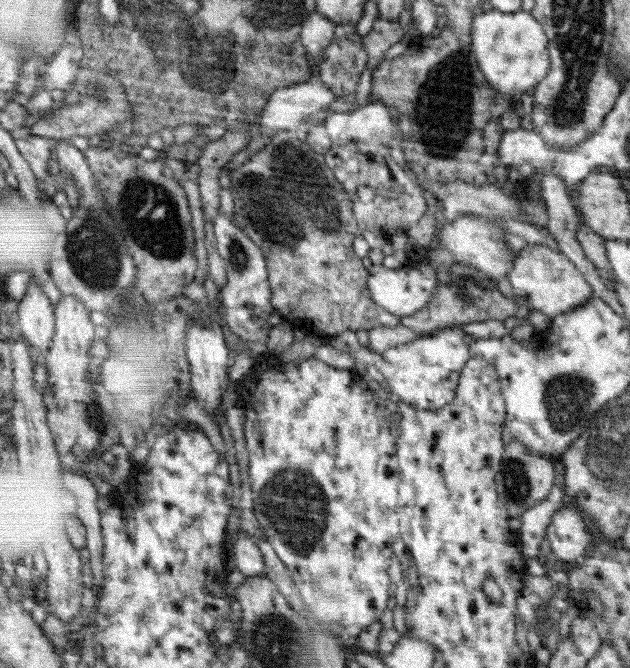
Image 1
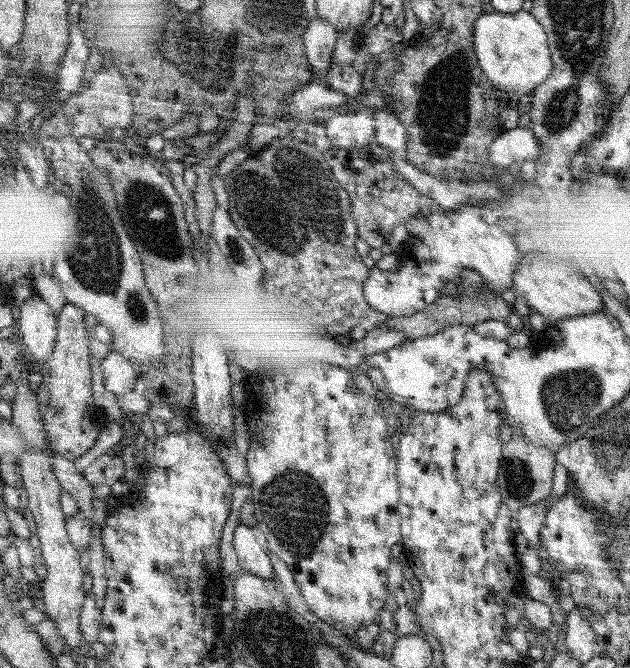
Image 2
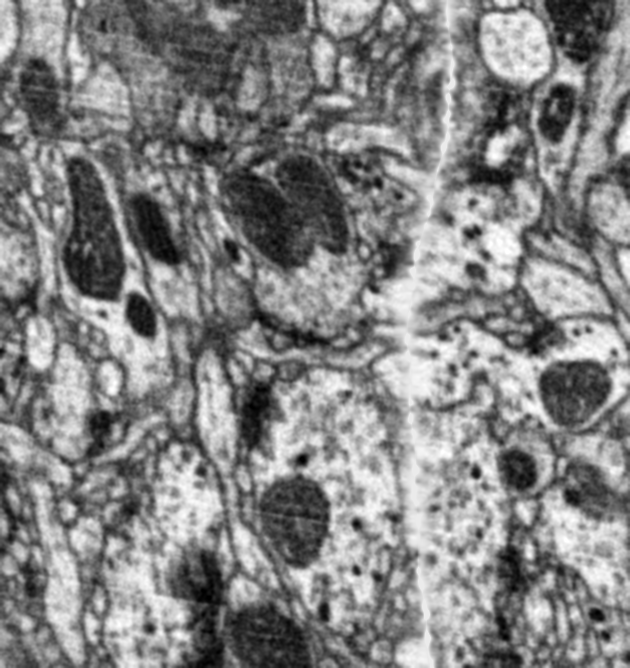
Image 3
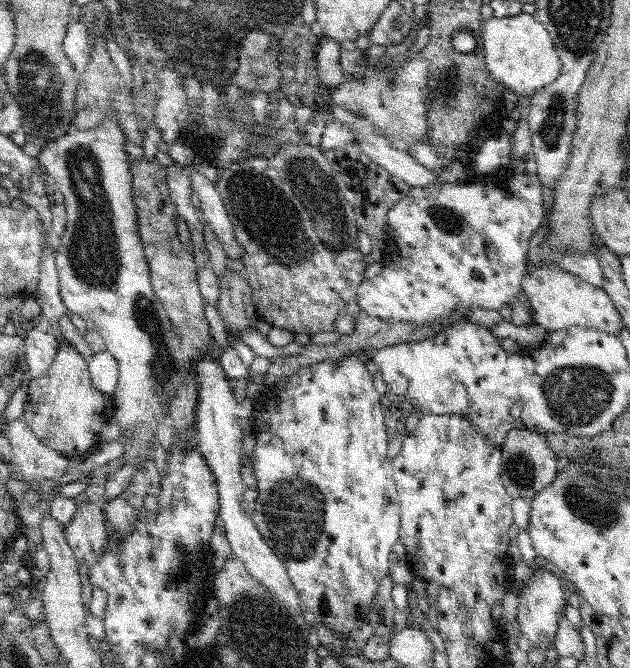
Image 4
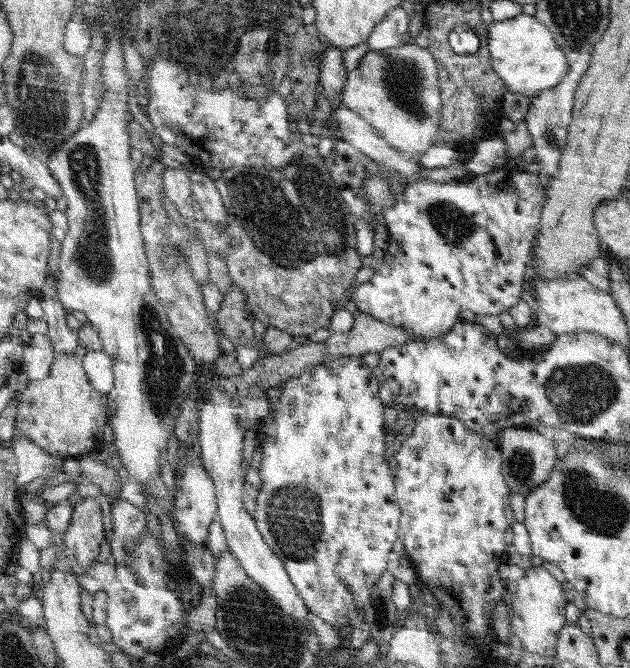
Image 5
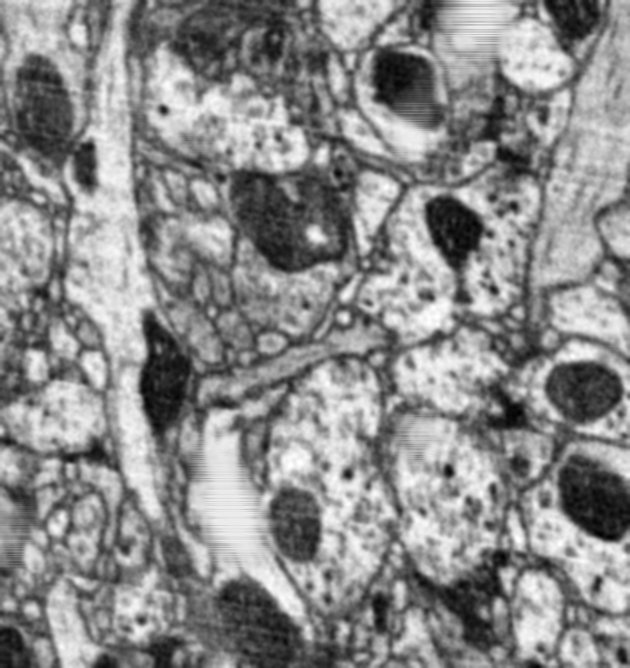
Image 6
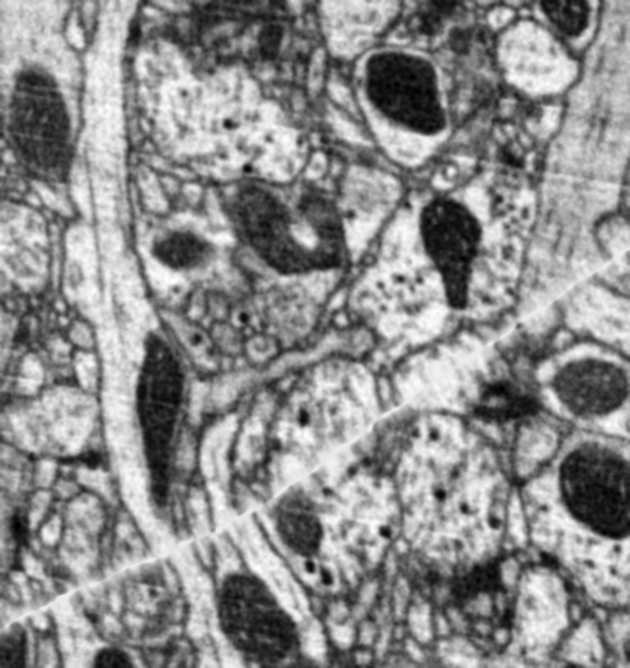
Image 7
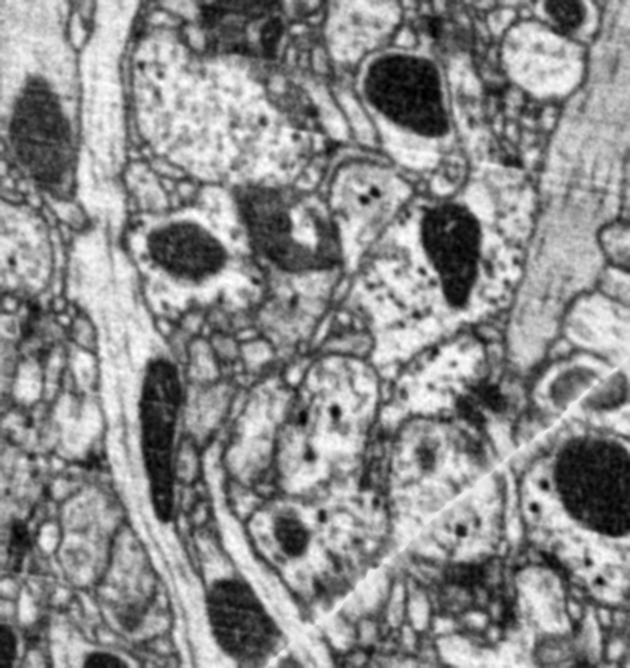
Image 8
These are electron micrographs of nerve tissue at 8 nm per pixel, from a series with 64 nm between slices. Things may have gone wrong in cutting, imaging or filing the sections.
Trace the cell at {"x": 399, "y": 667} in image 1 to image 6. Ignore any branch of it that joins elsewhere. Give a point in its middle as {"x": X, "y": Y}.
{"x": 415, "y": 638}

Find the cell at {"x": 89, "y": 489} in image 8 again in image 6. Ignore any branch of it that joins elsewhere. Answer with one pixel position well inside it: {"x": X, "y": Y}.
{"x": 85, "y": 542}

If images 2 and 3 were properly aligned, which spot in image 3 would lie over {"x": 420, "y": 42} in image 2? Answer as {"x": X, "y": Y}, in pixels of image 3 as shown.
{"x": 420, "y": 47}

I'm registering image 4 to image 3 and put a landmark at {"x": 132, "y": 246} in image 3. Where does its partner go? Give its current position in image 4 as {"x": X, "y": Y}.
{"x": 132, "y": 241}

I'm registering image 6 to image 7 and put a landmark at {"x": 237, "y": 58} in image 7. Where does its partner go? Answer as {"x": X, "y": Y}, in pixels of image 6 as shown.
{"x": 242, "y": 55}

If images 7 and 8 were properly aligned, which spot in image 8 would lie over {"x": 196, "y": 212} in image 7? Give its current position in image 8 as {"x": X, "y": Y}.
{"x": 197, "y": 213}

